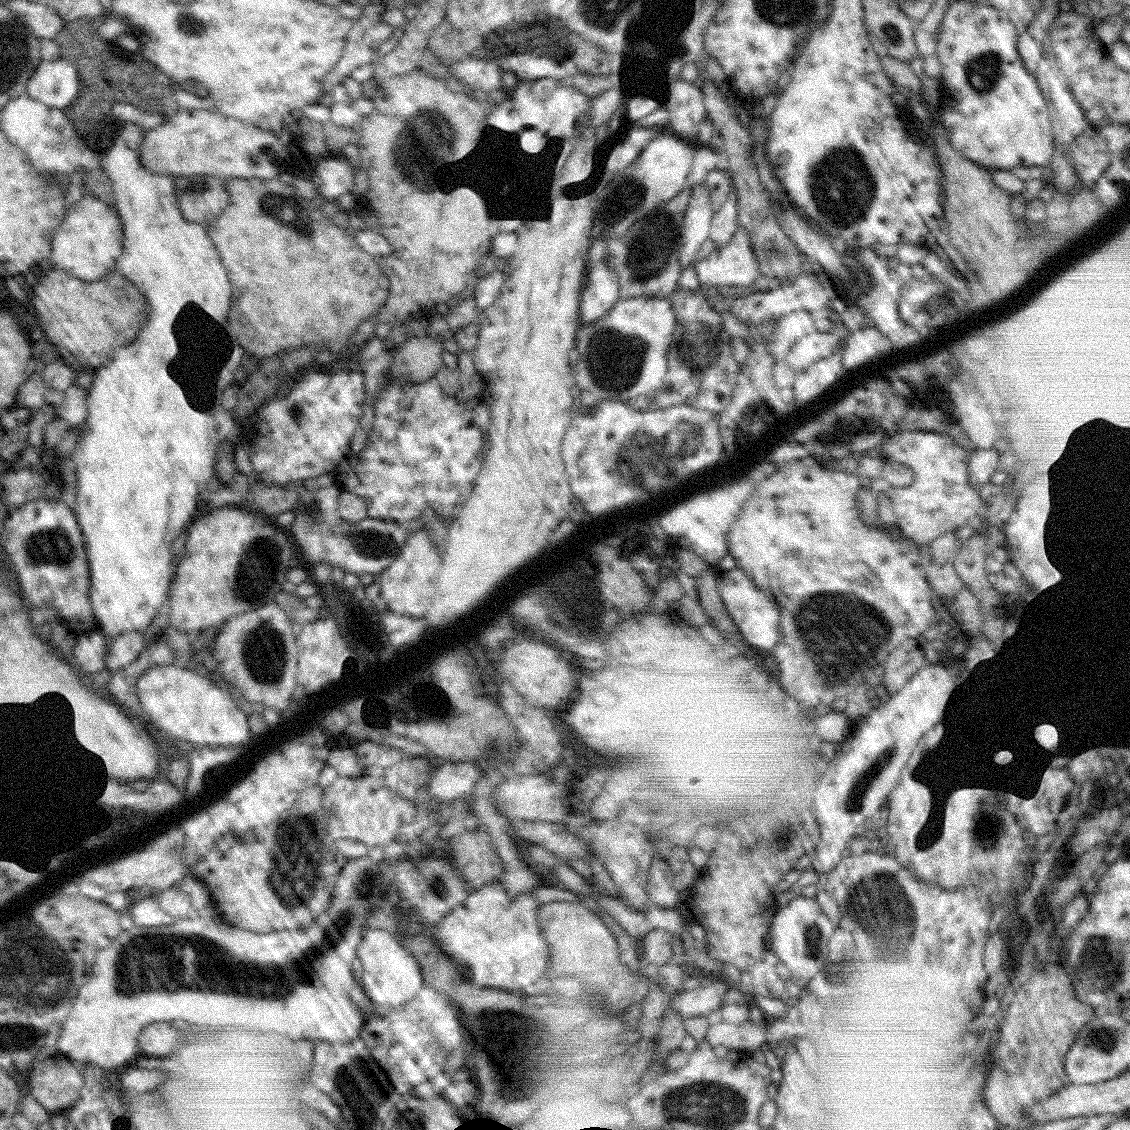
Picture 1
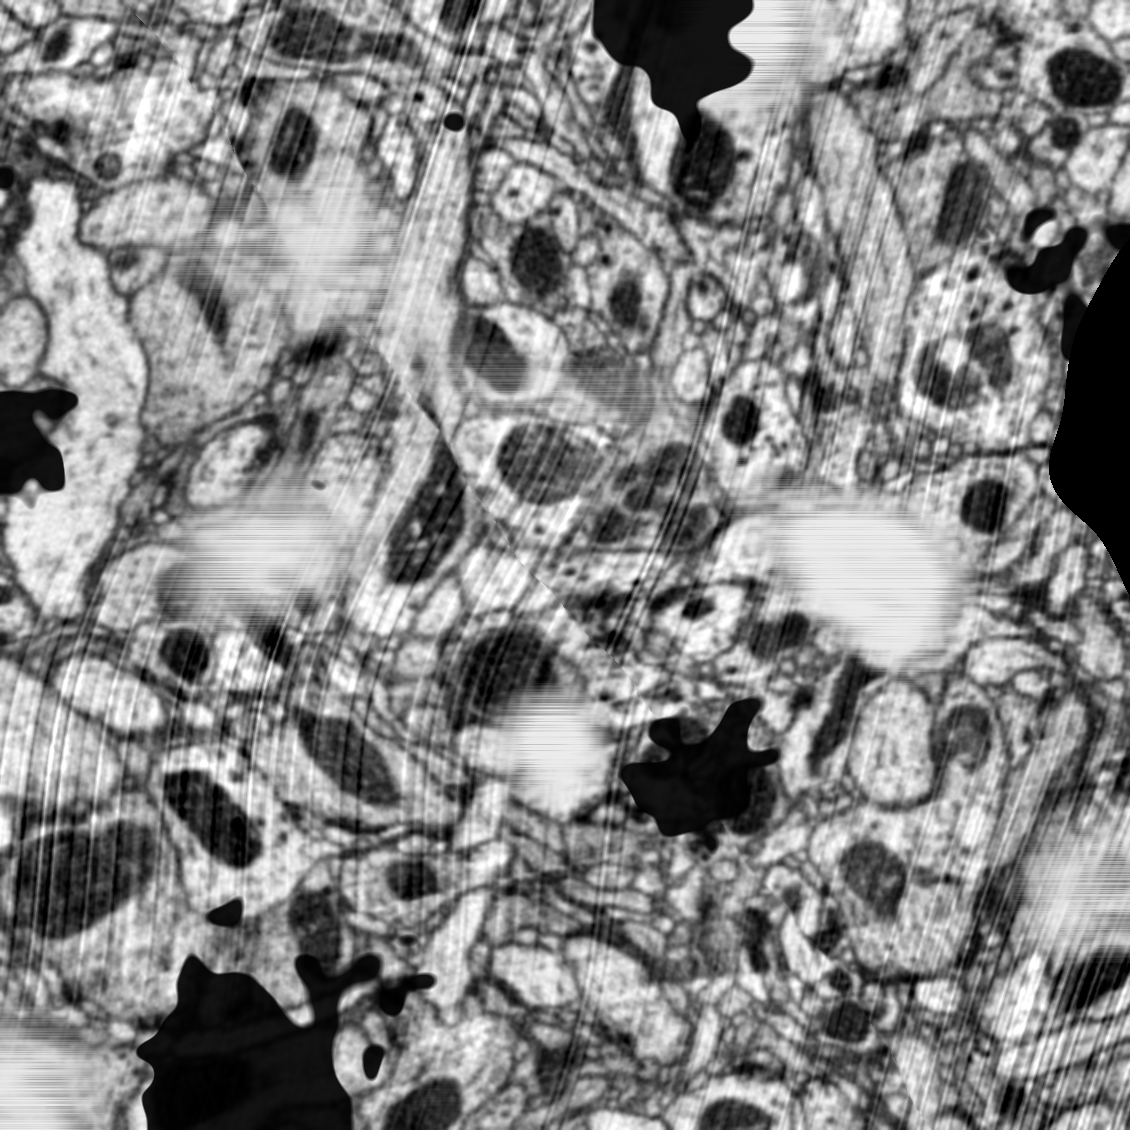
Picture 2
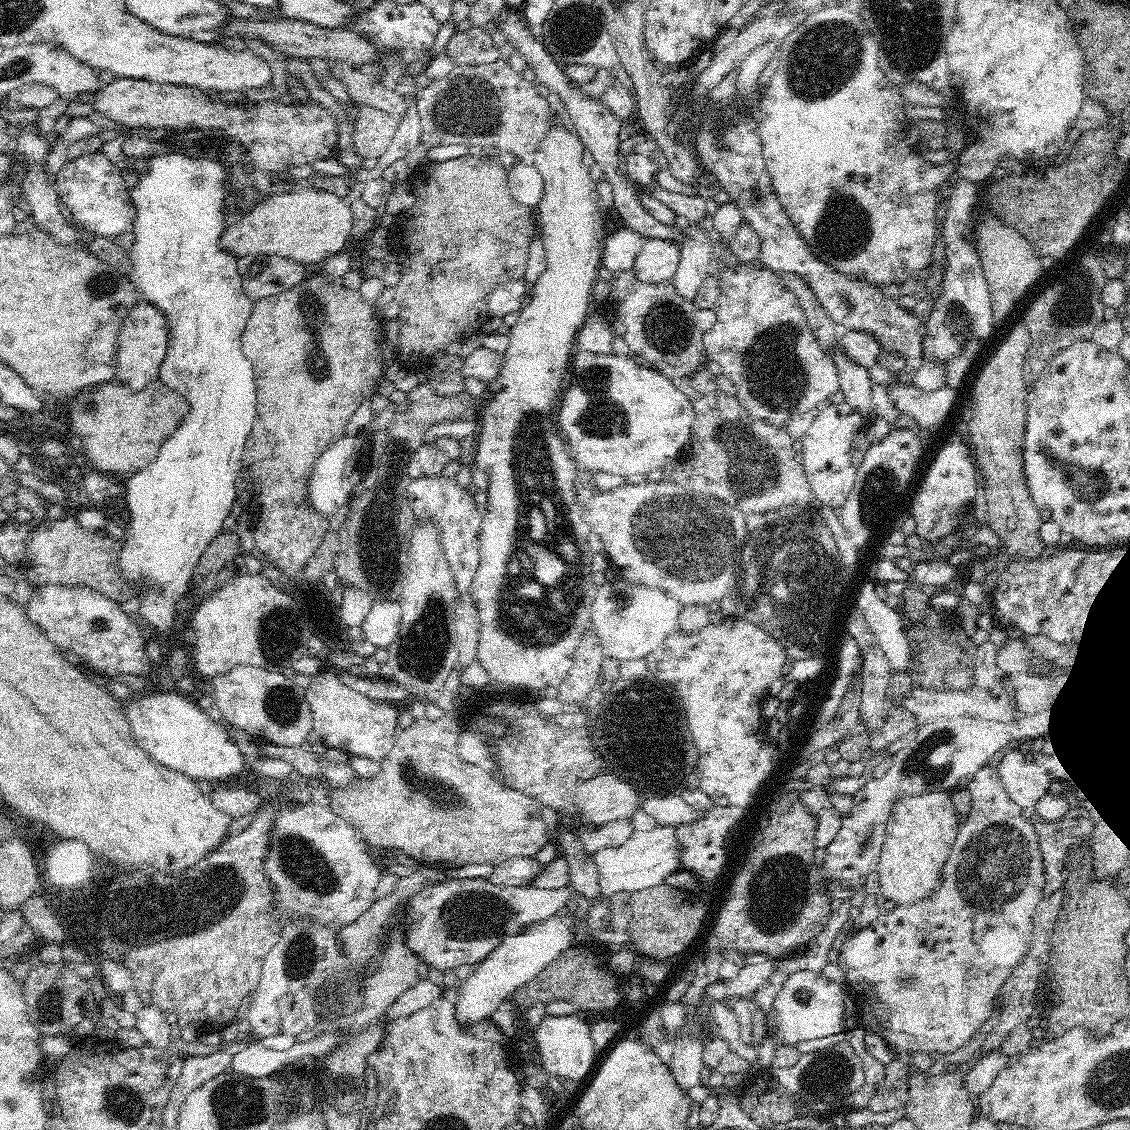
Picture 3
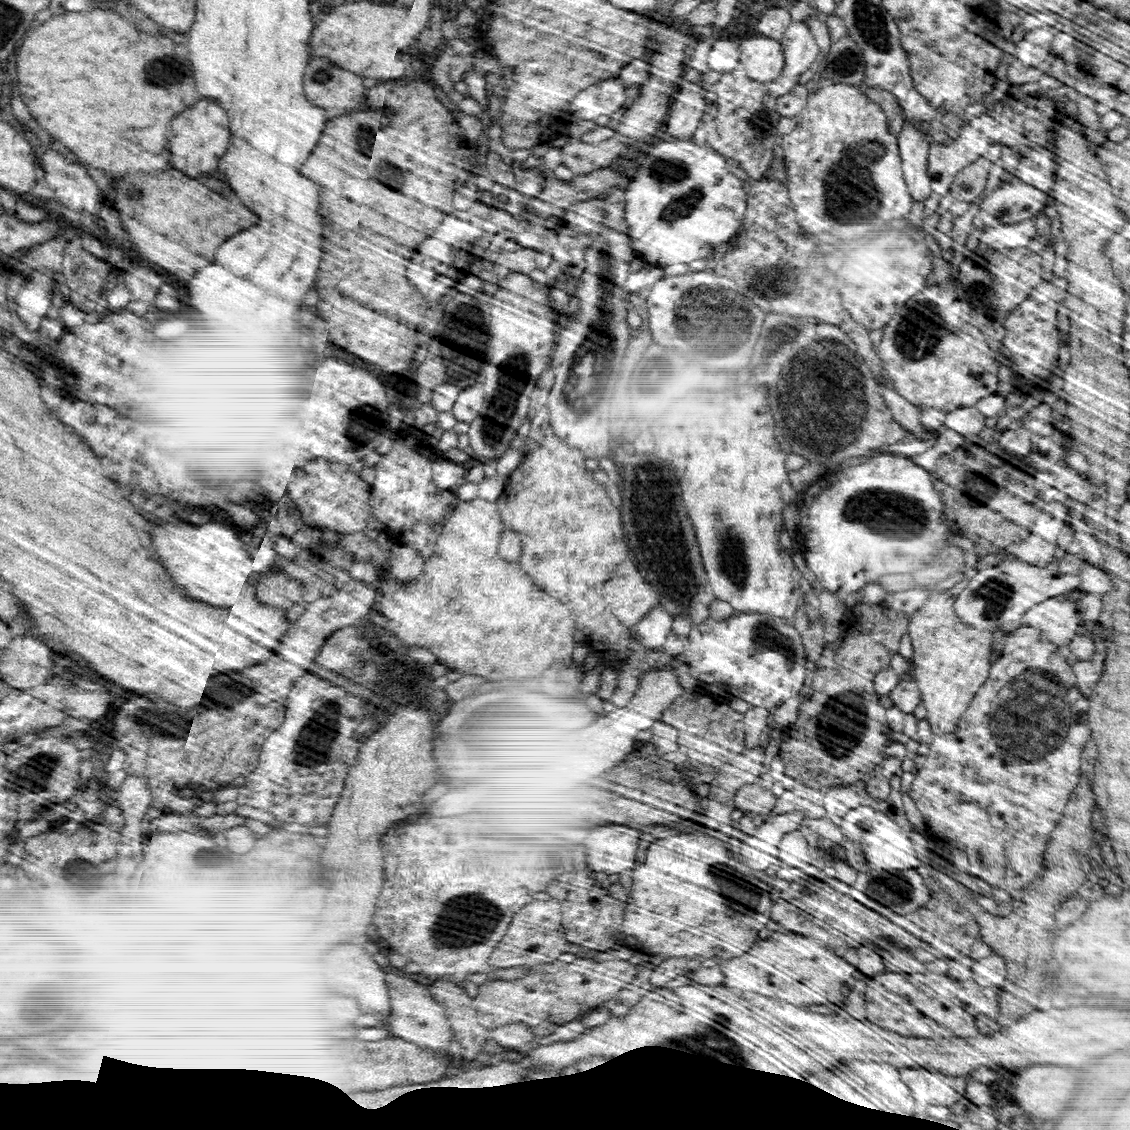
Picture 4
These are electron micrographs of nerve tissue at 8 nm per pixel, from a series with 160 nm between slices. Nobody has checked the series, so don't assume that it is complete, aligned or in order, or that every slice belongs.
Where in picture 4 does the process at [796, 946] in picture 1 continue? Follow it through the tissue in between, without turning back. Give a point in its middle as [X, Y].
[883, 843]

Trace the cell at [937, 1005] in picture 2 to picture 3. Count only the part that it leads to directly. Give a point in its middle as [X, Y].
[983, 1076]

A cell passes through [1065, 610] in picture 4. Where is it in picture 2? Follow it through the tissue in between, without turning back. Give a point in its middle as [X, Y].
[991, 661]

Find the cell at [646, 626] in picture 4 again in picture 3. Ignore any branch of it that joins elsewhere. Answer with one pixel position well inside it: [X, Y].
[614, 834]

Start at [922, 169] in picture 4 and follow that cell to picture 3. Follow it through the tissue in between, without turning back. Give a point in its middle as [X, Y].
[855, 381]

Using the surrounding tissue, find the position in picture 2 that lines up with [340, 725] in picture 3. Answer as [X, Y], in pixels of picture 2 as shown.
[236, 666]

